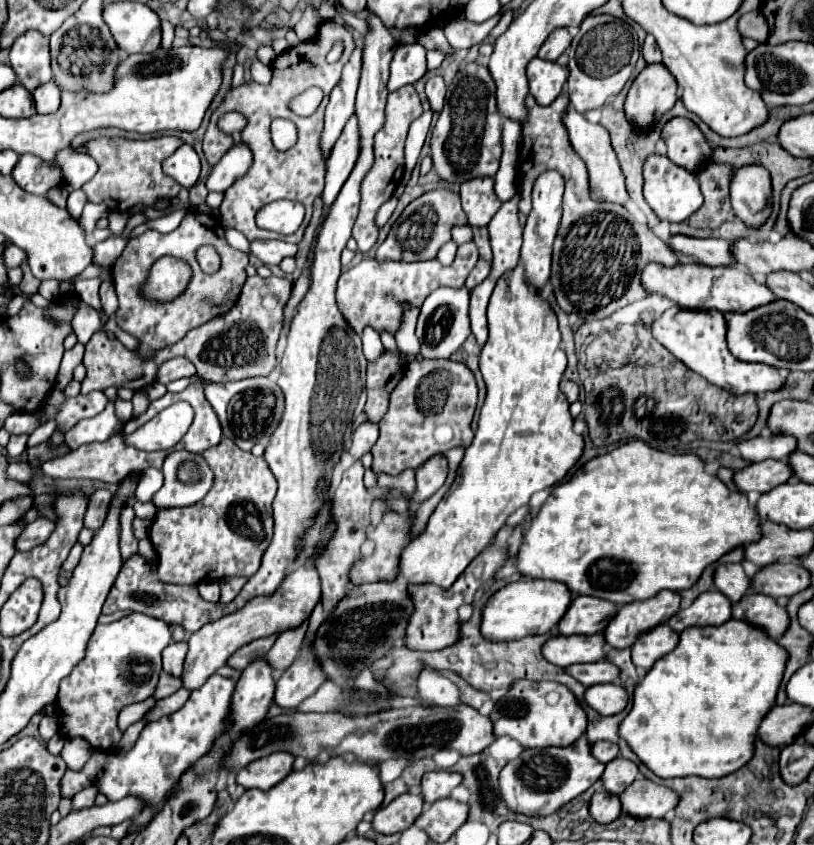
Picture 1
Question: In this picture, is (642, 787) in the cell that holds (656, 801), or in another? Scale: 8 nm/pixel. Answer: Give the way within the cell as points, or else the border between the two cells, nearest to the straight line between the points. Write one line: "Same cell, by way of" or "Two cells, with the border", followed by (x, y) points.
Same cell, by way of (651, 791)

